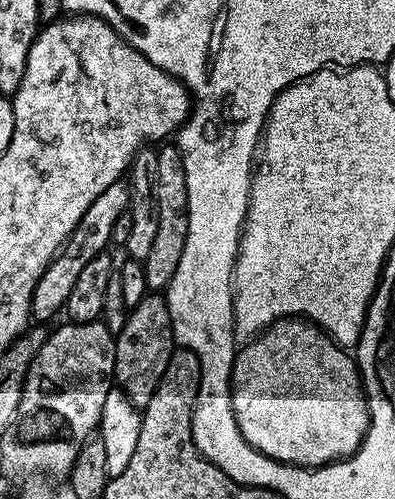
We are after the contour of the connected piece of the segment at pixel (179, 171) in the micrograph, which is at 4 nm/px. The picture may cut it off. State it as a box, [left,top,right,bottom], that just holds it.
[143,145,187,293]

